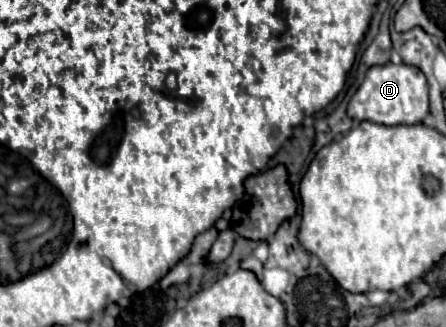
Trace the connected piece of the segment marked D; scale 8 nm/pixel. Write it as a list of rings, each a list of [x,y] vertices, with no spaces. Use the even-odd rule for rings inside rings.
[[[380,64],[366,72],[364,82],[352,96],[348,104],[348,116],[352,120],[370,120],[376,124],[396,126],[396,124],[418,124],[428,114],[428,82],[424,72],[408,64]]]

